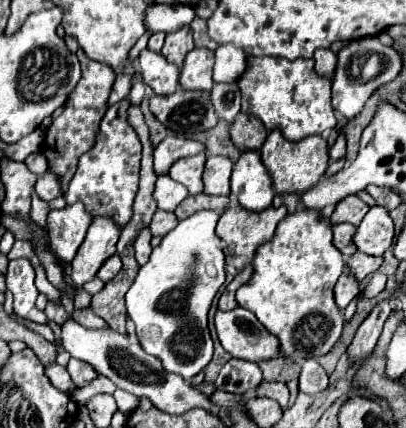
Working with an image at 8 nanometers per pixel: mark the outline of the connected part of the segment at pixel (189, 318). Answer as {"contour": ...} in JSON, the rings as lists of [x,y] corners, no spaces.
{"contour":[[[201,210],[179,222],[161,238],[161,244],[153,248],[149,262],[141,266],[125,296],[127,314],[135,322],[143,350],[161,358],[167,372],[179,374],[185,380],[199,374],[213,356],[207,312],[225,282],[223,240],[215,234],[219,218],[219,212]]]}

